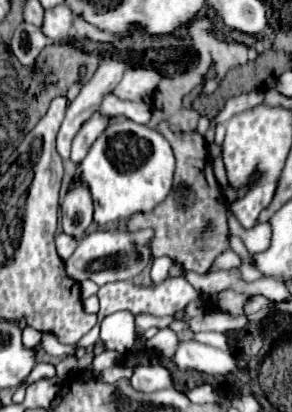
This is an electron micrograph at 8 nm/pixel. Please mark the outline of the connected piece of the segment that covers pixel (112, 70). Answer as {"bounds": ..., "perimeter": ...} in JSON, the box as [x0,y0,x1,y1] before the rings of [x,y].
{"bounds":[56,57,128,159],"perimeter":[[[118,57],[100,59],[98,71],[92,75],[90,81],[84,83],[78,97],[68,105],[66,117],[56,135],[56,151],[62,159],[68,159],[70,143],[72,143],[74,135],[92,117],[92,113],[96,113],[100,109],[104,95],[108,95],[120,83],[126,67],[128,67],[128,63]]]}

